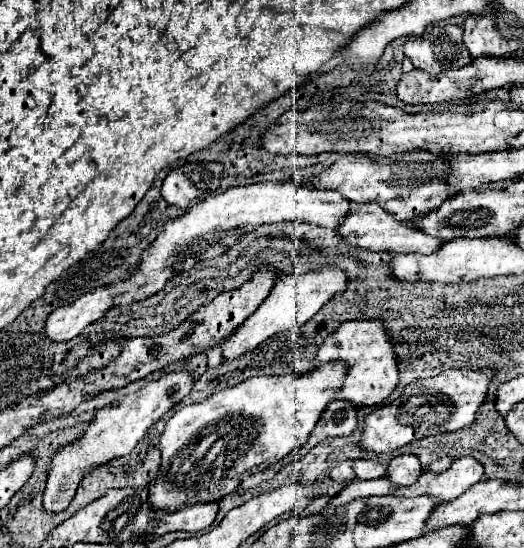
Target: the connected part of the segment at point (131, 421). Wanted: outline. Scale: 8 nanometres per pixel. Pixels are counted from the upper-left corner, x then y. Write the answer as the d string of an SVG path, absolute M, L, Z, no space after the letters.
M186 371L180 373L166 373L158 381L148 383L140 391L126 395L118 403L106 405L94 415L94 421L88 425L88 429L70 445L62 447L52 455L48 479L46 479L46 491L44 491L44 509L48 511L62 511L70 505L70 501L76 495L76 489L80 481L100 465L110 463L112 459L124 457L132 453L132 449L138 445L138 441L146 435L146 431L174 405L178 405L192 389L194 381L192 375Z

